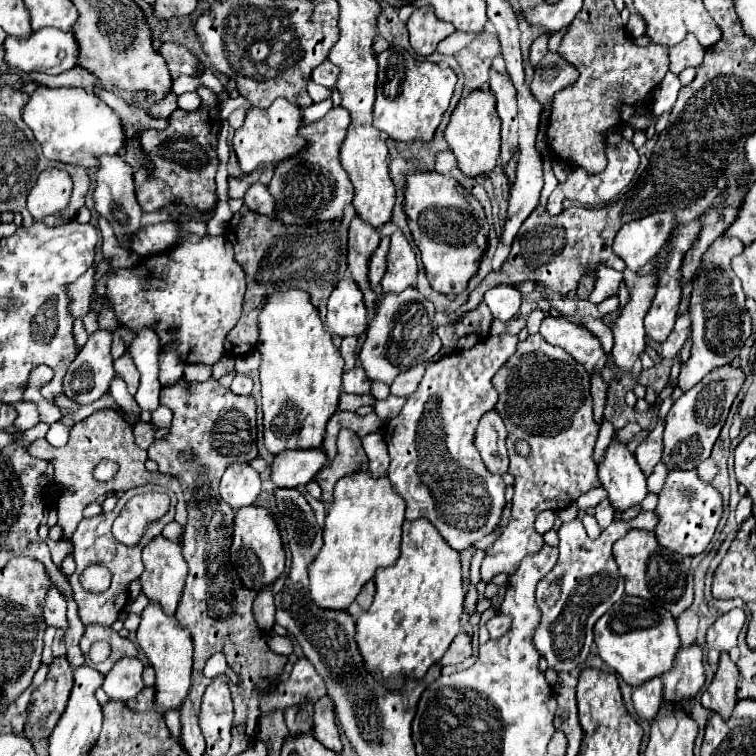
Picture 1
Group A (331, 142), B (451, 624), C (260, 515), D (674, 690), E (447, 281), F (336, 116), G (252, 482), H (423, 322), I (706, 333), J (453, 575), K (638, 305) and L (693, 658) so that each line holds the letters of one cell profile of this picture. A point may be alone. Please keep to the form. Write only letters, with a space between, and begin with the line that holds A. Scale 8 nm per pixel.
A F
B J
C
D L
E
G
H
I
K

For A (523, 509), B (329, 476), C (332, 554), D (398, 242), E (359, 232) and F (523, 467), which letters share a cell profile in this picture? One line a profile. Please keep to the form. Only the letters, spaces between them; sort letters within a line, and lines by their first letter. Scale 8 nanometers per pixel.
A F
B
C
D
E

